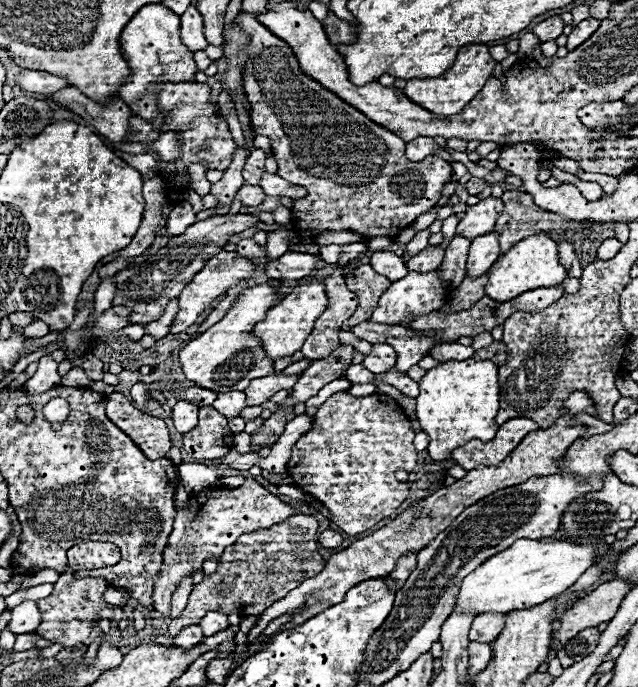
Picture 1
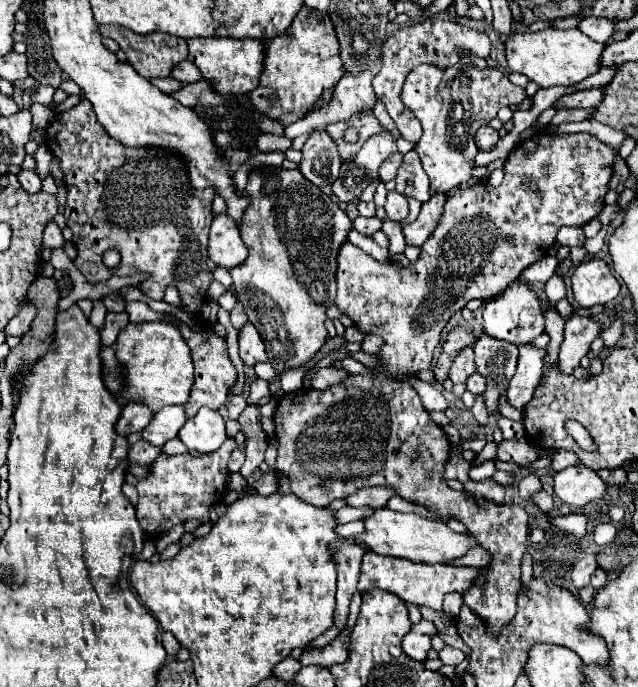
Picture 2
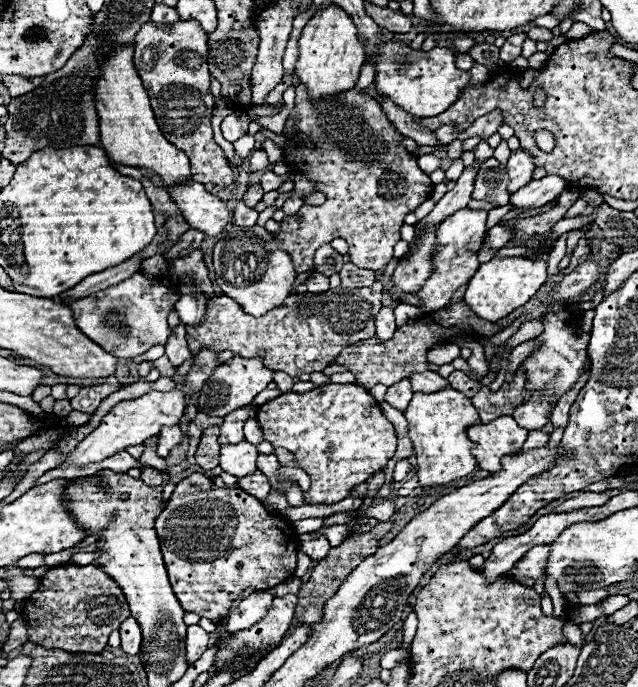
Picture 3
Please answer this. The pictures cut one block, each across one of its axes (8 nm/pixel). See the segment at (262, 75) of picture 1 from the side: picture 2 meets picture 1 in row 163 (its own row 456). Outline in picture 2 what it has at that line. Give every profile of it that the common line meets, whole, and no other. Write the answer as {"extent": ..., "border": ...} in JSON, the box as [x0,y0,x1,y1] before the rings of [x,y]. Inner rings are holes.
{"extent":[274,372,530,634],"border":[[[380,372],[378,378],[374,376],[348,376],[346,382],[340,382],[340,384],[334,384],[330,386],[328,390],[314,390],[314,388],[302,388],[302,390],[296,390],[296,392],[290,392],[290,394],[284,394],[280,400],[278,400],[278,406],[276,406],[276,412],[274,412],[274,424],[276,424],[276,440],[278,440],[278,458],[276,458],[276,476],[278,476],[278,492],[280,494],[296,494],[300,500],[308,502],[308,504],[314,504],[314,506],[328,506],[332,500],[336,498],[348,498],[350,494],[354,494],[356,490],[360,488],[368,488],[368,486],[392,486],[398,496],[402,496],[404,500],[412,500],[412,502],[418,502],[422,506],[428,506],[430,510],[446,516],[446,518],[458,518],[464,522],[464,526],[468,528],[470,534],[476,536],[476,540],[480,542],[482,548],[490,550],[492,554],[492,562],[490,566],[486,568],[486,574],[482,580],[478,580],[472,590],[464,592],[464,604],[486,624],[486,628],[492,632],[492,634],[498,634],[506,624],[512,622],[514,614],[516,614],[516,600],[518,600],[518,590],[520,590],[520,560],[528,548],[528,536],[530,536],[530,528],[528,528],[528,512],[518,506],[518,504],[494,504],[490,500],[484,500],[484,498],[476,498],[476,496],[468,496],[464,492],[454,492],[452,488],[448,488],[448,484],[442,480],[442,468],[444,468],[444,462],[448,460],[448,452],[450,452],[450,446],[448,442],[444,442],[444,436],[440,434],[440,426],[434,424],[426,412],[426,408],[422,406],[420,402],[420,396],[416,394],[416,390],[408,384],[408,382],[402,382],[402,380],[396,380],[394,376],[390,374],[384,374]],[[412,450],[420,450],[420,458],[416,458],[416,462],[412,462]]]}

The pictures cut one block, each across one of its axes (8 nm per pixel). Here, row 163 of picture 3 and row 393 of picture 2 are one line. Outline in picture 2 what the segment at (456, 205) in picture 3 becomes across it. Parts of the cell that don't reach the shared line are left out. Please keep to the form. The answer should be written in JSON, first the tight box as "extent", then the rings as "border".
{"extent":[466,372,486,394],"border":[[[474,372],[468,380],[466,380],[466,388],[472,392],[472,394],[482,394],[486,390],[486,378],[480,376],[478,372]]]}

